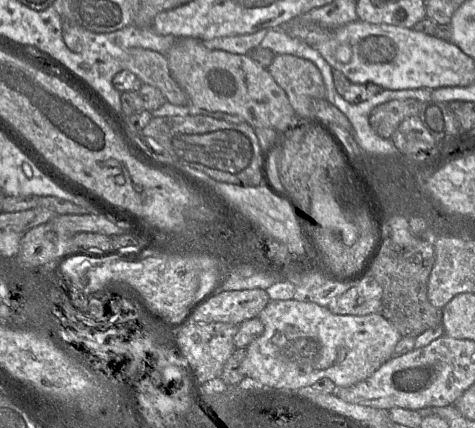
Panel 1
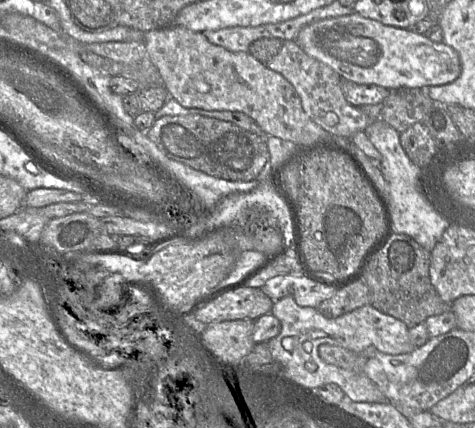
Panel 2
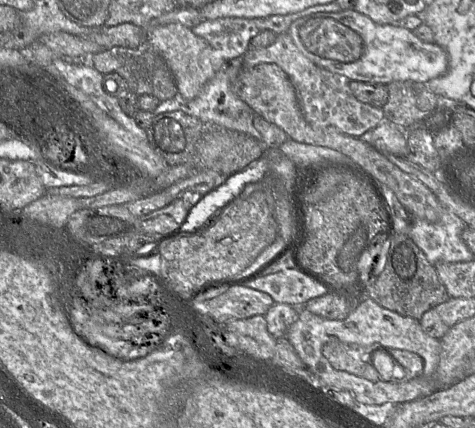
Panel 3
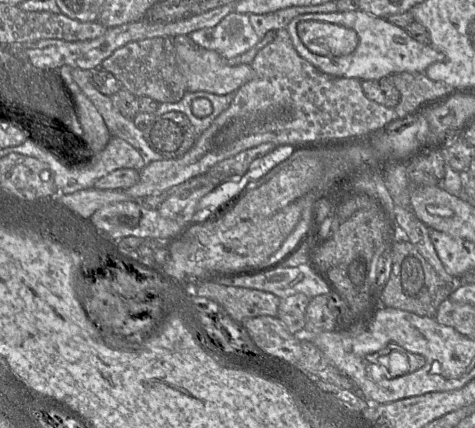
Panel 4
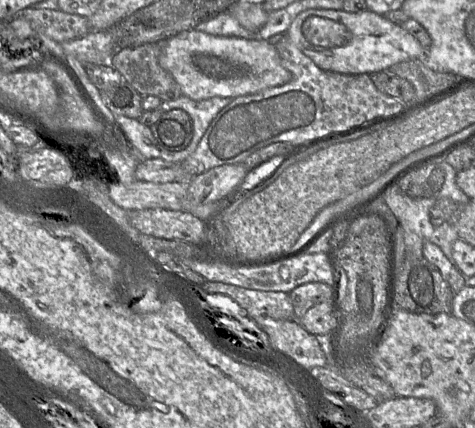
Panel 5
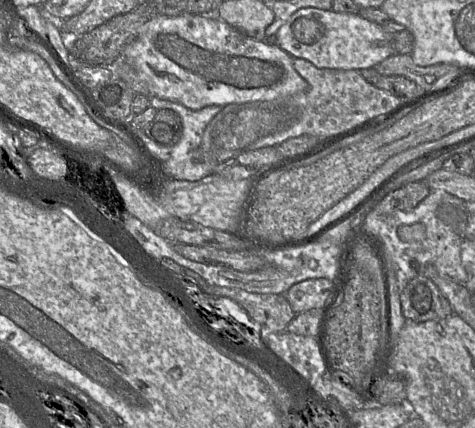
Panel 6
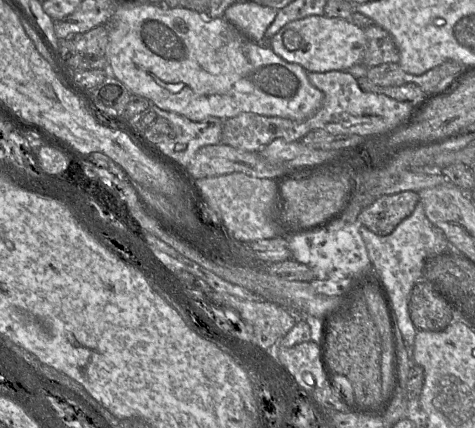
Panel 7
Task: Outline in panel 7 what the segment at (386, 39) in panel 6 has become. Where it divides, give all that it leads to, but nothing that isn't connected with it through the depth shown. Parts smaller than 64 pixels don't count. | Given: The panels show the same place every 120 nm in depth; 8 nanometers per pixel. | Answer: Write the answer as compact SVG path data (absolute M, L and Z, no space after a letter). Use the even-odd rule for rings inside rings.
M308 16L289 22L271 38L271 49L287 62L301 65L307 72L344 71L361 64L367 47L364 29L350 21L323 16Z

